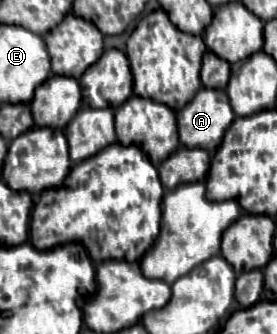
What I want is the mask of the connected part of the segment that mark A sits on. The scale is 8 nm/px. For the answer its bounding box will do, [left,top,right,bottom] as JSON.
[176,87,234,151]

